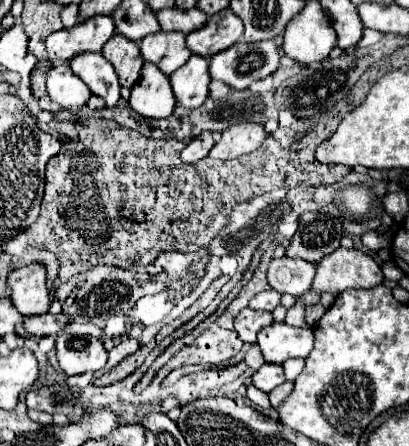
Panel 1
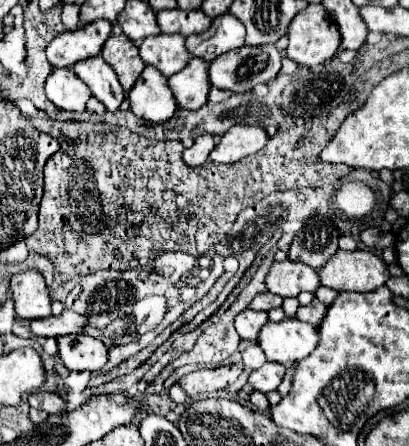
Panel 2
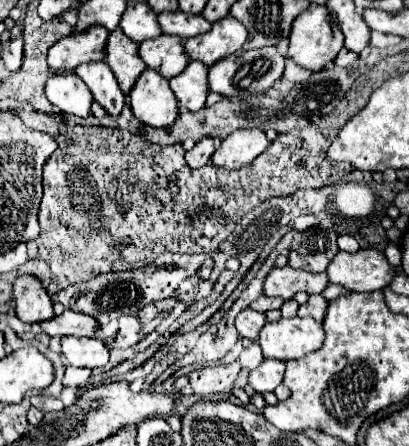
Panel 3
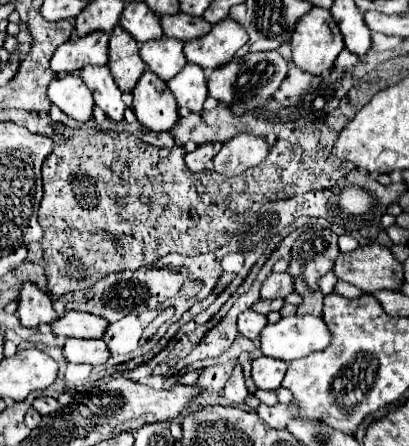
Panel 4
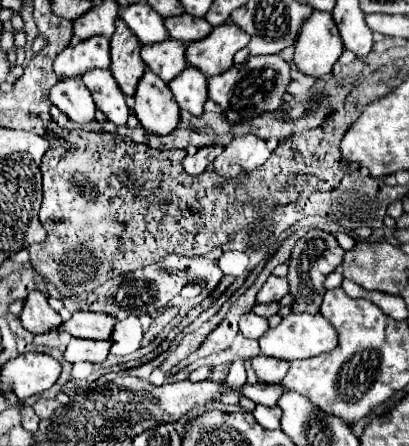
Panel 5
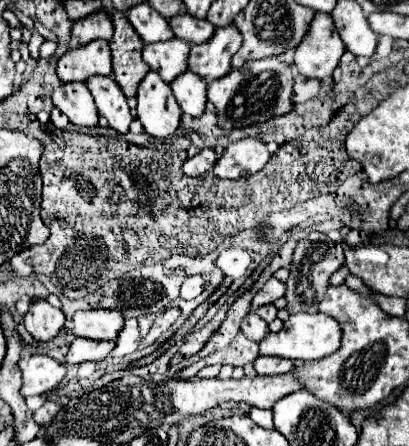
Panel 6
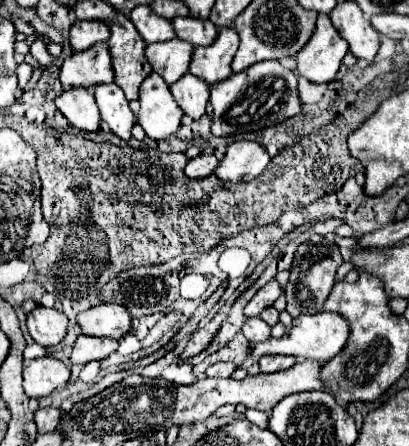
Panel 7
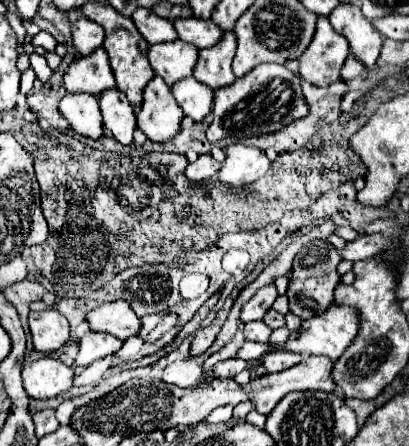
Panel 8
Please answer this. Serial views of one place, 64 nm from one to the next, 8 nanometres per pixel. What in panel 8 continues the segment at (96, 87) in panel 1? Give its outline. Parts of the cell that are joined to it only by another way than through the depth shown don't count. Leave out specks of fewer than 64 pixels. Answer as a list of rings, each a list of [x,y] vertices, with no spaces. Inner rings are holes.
[[[108,88],[108,92],[100,92],[98,100],[104,126],[112,132],[112,136],[118,142],[130,144],[136,128],[136,118],[134,118],[134,108],[128,102],[126,94],[120,92],[118,88]]]

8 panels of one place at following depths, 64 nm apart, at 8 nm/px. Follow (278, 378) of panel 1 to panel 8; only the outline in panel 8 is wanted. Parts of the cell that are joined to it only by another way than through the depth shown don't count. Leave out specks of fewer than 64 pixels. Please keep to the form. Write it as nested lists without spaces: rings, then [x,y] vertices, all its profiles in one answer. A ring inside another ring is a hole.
[[[272,352],[262,358],[262,366],[266,368],[266,372],[282,372],[298,362],[302,362],[302,356],[292,352]]]

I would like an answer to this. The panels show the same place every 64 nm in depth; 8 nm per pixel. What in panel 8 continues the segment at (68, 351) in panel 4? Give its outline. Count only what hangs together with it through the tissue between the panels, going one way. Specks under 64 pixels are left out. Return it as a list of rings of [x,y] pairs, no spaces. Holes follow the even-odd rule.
[[[88,332],[84,338],[80,338],[80,358],[76,358],[74,362],[78,366],[88,366],[94,360],[106,358],[114,352],[118,352],[122,346],[122,342],[110,334],[96,334],[96,332]]]

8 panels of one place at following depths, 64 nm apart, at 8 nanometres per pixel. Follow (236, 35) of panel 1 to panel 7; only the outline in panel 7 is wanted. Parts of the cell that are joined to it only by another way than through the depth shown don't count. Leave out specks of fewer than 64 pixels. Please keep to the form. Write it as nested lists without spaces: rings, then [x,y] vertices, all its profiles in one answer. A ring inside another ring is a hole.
[[[222,28],[220,36],[216,36],[216,44],[210,44],[208,48],[194,48],[190,72],[208,84],[226,80],[232,74],[230,62],[236,54],[238,42],[240,38],[234,28]]]

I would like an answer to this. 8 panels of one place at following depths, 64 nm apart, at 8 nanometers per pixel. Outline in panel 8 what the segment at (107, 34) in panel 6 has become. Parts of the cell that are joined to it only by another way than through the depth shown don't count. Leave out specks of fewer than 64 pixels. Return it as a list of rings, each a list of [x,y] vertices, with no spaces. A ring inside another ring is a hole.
[[[80,18],[72,26],[72,44],[82,56],[90,54],[94,48],[102,46],[102,42],[104,42],[104,30],[100,28],[100,24]]]

